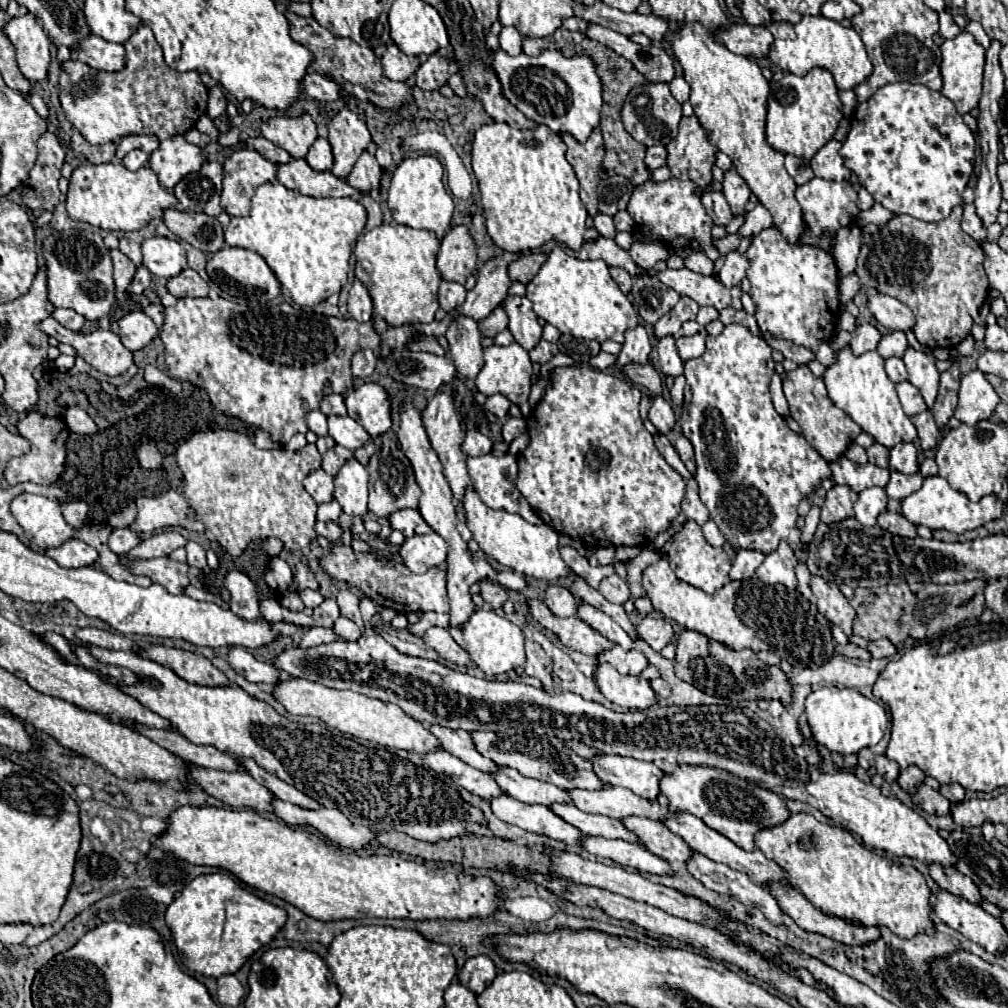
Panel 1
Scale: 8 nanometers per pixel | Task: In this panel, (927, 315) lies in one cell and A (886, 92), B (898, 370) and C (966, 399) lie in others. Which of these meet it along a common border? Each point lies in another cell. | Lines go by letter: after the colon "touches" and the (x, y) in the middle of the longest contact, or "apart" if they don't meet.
A: touches (927, 220)
B: apart
C: apart

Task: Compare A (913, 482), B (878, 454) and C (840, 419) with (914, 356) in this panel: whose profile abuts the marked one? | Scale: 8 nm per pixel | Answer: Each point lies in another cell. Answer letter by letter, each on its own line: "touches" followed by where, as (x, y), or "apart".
A: apart
B: apart
C: apart

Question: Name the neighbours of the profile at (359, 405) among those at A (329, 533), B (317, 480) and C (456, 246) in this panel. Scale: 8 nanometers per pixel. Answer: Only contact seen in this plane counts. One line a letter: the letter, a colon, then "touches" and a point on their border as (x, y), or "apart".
A: apart
B: apart
C: apart

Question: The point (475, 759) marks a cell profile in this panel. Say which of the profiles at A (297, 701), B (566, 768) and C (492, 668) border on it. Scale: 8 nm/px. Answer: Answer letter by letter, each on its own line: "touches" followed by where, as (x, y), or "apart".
A: touches (435, 736)
B: touches (483, 754)
C: apart

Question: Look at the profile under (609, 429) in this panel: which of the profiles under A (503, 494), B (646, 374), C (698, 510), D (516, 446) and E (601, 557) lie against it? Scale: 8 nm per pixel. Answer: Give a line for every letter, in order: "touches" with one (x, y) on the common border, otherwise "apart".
A: touches (522, 494)
B: touches (636, 384)
C: touches (684, 495)
D: touches (527, 444)
E: touches (604, 546)

